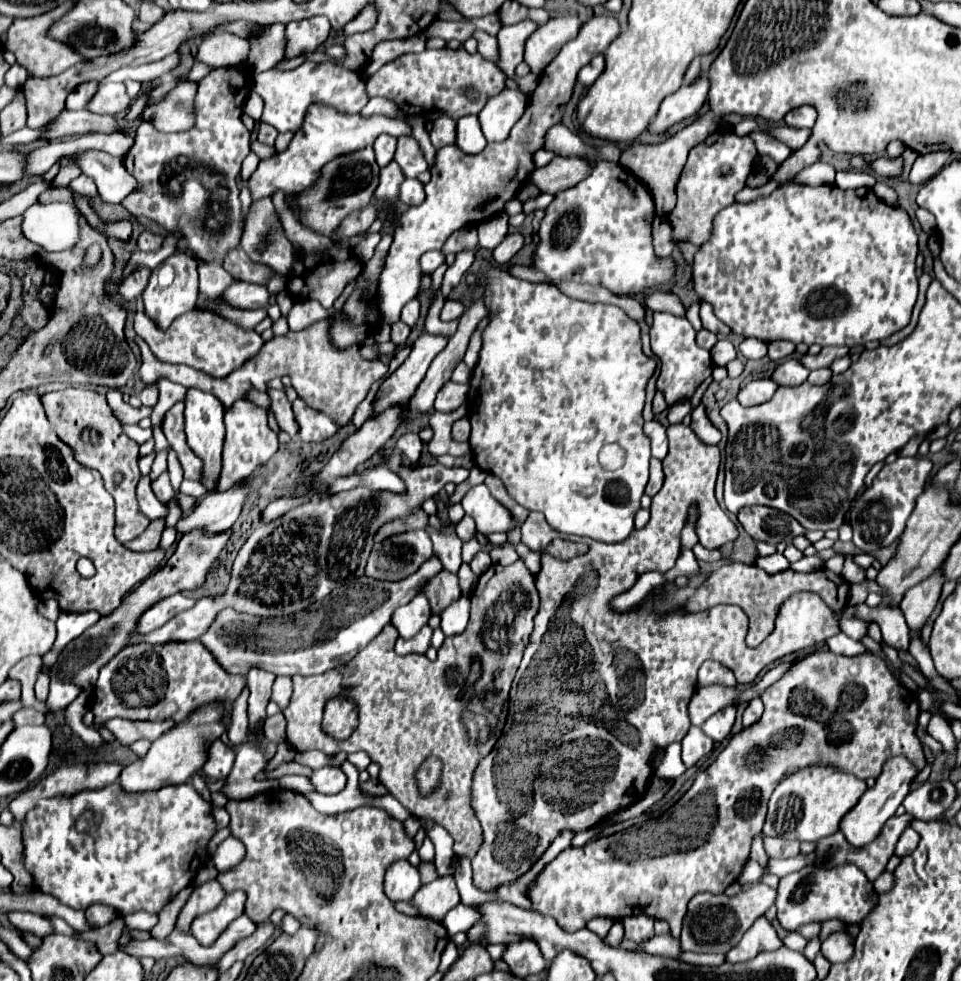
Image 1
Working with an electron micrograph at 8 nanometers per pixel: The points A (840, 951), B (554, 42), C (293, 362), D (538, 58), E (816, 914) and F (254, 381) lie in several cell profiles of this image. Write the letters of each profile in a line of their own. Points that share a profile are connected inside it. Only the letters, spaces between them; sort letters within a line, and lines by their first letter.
A
B D
C F
E

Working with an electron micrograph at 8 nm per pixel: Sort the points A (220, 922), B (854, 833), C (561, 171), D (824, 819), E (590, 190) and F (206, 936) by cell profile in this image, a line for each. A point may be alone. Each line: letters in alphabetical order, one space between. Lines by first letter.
A F
B
C
D
E

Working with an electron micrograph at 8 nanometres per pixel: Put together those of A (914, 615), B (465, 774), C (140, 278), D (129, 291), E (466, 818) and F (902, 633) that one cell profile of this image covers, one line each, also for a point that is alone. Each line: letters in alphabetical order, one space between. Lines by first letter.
A
B E
C D
F

